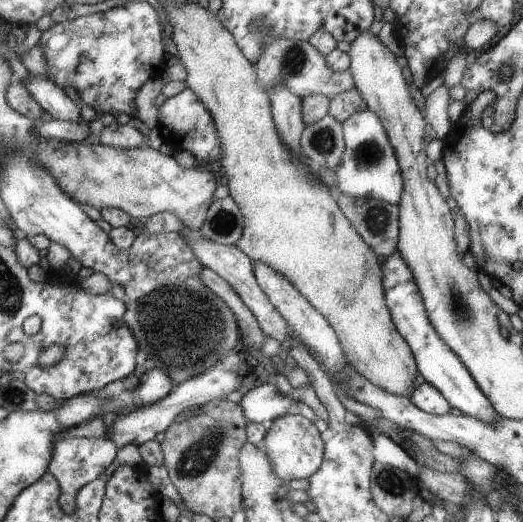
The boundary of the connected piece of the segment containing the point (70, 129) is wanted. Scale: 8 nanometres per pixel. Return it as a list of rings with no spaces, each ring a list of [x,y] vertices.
[[[83,117],[77,121],[52,119],[51,122],[43,122],[37,119],[34,121],[34,133],[37,133],[38,137],[82,143],[91,134],[91,128]]]

